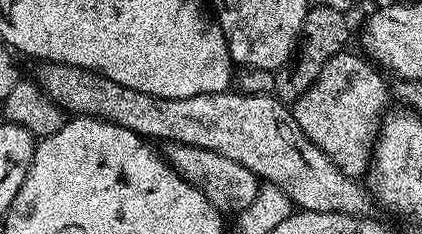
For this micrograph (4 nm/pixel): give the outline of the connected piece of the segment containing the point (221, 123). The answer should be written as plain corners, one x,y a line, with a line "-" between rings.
41,61
36,64
37,75
35,74
35,81
47,93
47,97
51,97
51,101
59,104
63,110
70,116
80,117
83,115
91,115
94,119
102,119
108,123
119,125
123,129
131,129
136,135
140,135
142,139
150,141
158,141
157,139
165,139
166,144
182,143
183,145
195,145
199,149
211,149
215,153
223,153
223,157
231,157
231,161
239,161
239,165
243,165
247,169
251,169
251,173
255,173
258,180
264,181
266,184
277,187
282,193
293,202
294,208
302,211
318,211
319,213
331,213
338,211
339,213
347,213
348,215
365,215
372,207
375,207
374,200
371,198
368,190
354,176
345,175
340,171
336,165
327,157
327,153
323,153
318,149
308,137
303,133
303,129
299,129
299,125
295,121
292,110
286,104
282,103
280,99
274,97
272,94
266,93
263,95
246,95
237,89
230,89
228,91
220,91
212,95
211,93
199,93
195,97
183,97
182,99
168,99
167,97
155,97
151,93
143,93
139,89
131,89
127,85
119,85
119,81
111,81
111,77
103,77
98,71
91,69
83,69
75,65
67,65
66,63
51,63
48,61

